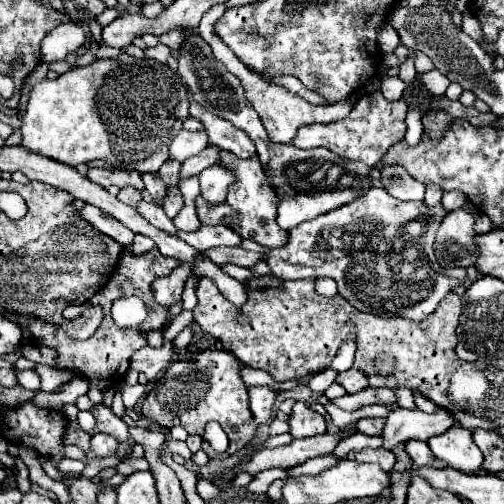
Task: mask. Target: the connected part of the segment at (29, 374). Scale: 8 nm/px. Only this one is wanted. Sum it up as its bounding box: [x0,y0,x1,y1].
[14,367,40,391]

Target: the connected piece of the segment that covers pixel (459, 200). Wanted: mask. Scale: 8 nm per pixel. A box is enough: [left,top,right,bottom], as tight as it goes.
[442,191,466,211]

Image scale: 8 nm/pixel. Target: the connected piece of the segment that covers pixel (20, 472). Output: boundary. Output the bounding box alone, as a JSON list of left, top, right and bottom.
[14,459,30,493]

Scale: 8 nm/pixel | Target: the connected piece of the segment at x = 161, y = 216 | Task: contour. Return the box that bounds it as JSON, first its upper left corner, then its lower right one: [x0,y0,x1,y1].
[136,201,176,235]

